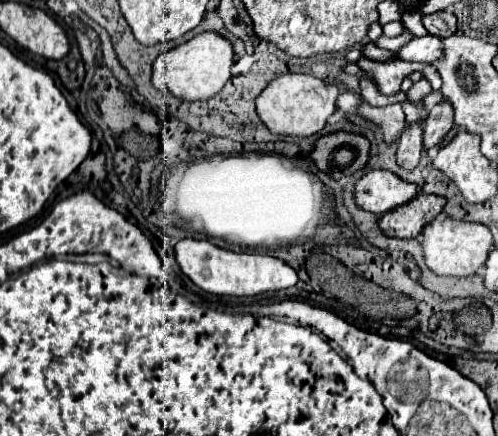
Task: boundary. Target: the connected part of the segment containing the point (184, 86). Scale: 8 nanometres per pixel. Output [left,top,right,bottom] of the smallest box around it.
[154,32,234,100]

